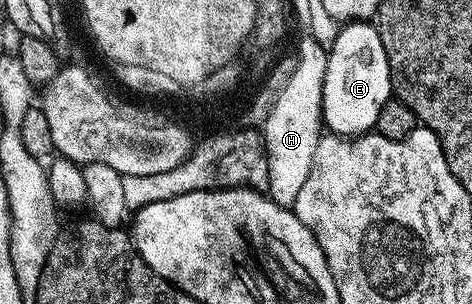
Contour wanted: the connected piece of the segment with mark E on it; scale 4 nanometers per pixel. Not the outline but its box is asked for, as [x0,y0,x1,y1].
[321,21,393,139]

